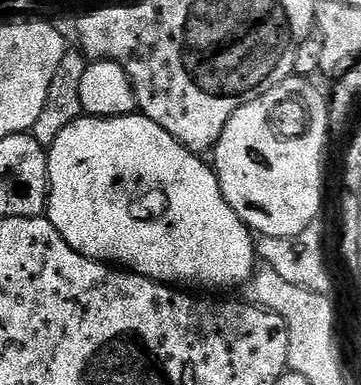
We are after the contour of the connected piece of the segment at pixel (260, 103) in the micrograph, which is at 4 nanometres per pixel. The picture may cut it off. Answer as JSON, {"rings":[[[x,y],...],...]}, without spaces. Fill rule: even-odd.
{"rings":[[[289,76],[266,93],[260,94],[258,100],[250,100],[250,104],[242,104],[242,108],[238,108],[234,112],[234,116],[230,116],[230,120],[222,128],[222,136],[216,141],[214,147],[214,155],[216,154],[214,169],[216,178],[220,181],[222,192],[226,196],[226,204],[230,204],[230,208],[234,208],[234,212],[238,212],[238,216],[248,225],[249,230],[257,235],[265,234],[266,237],[273,238],[273,240],[298,236],[298,232],[302,232],[306,227],[313,225],[317,221],[316,217],[320,214],[320,205],[324,202],[324,145],[327,144],[328,138],[330,139],[328,98],[325,95],[320,95],[311,86],[312,84],[307,78]]]}

